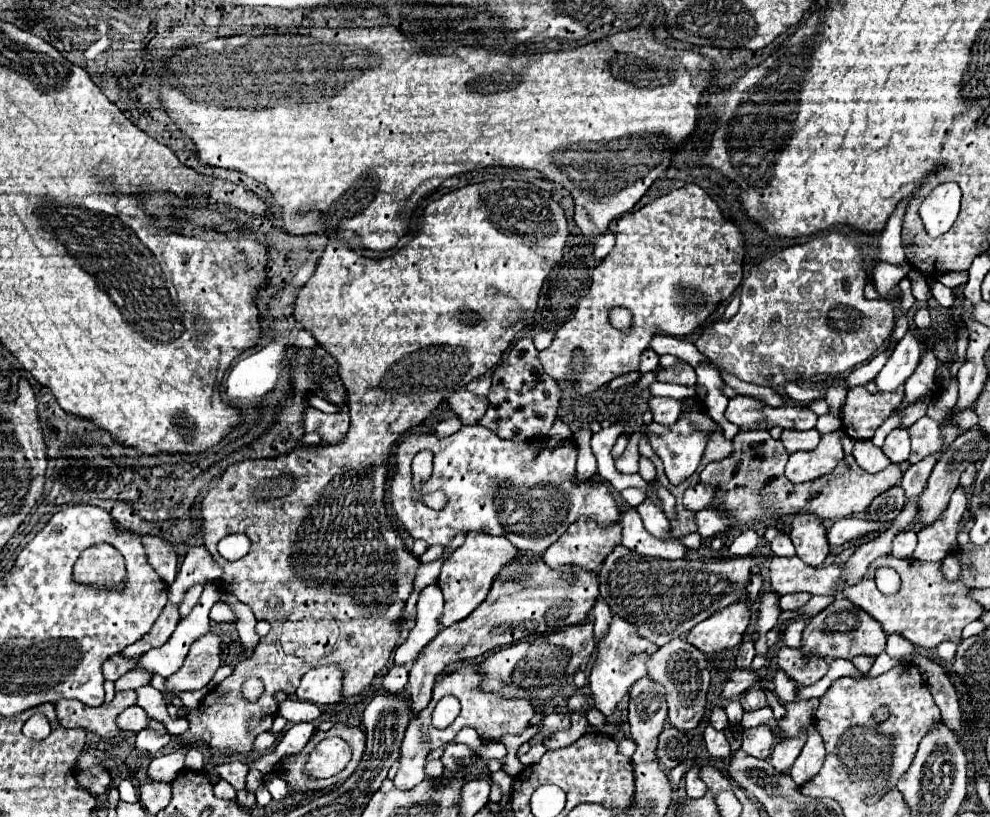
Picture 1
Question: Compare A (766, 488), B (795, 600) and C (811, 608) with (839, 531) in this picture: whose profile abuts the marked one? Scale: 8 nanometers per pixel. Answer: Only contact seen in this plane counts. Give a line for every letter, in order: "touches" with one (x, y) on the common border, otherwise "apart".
A: touches (845, 517)
B: apart
C: apart

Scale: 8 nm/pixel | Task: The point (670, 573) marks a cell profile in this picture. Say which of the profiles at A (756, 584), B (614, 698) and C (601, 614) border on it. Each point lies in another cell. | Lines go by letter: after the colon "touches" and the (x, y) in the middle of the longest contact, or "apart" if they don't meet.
A: touches (747, 586)
B: touches (637, 629)
C: touches (607, 604)

